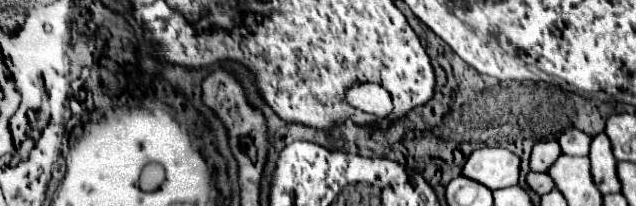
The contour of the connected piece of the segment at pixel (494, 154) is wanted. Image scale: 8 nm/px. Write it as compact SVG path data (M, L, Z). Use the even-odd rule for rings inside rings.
M480 148L466 160L462 176L486 184L490 190L516 186L520 180L520 158L506 148Z

